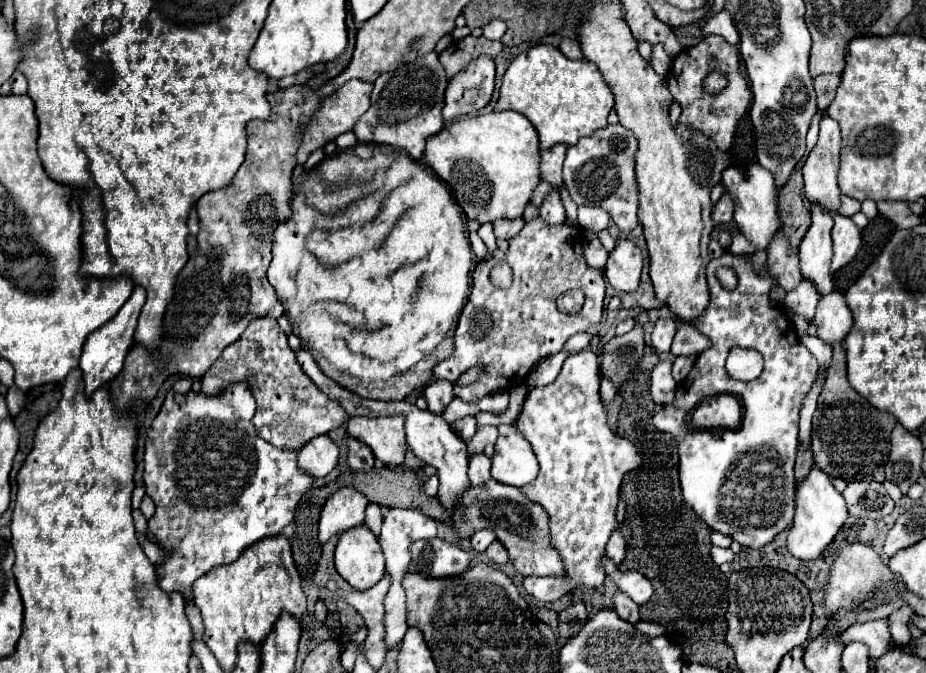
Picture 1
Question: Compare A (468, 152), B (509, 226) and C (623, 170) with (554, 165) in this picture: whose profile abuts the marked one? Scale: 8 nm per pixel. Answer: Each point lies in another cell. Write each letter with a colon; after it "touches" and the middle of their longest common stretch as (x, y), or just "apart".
A: touches (539, 166)
B: apart
C: touches (562, 166)

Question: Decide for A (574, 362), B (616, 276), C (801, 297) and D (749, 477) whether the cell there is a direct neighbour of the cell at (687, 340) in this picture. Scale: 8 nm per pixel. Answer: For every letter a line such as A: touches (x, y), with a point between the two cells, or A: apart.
A: apart
B: apart
C: apart
D: touches (703, 336)

